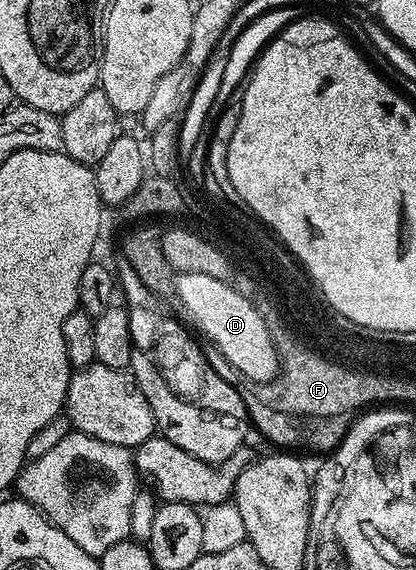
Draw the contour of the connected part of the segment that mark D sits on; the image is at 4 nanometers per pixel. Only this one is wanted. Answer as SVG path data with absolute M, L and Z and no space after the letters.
M178 274L176 278L176 295L182 301L188 317L194 326L214 342L214 350L223 355L231 367L242 374L243 379L251 383L266 383L279 374L279 356L269 338L268 328L262 319L263 314L257 311L252 303L228 283L216 276L203 274Z

